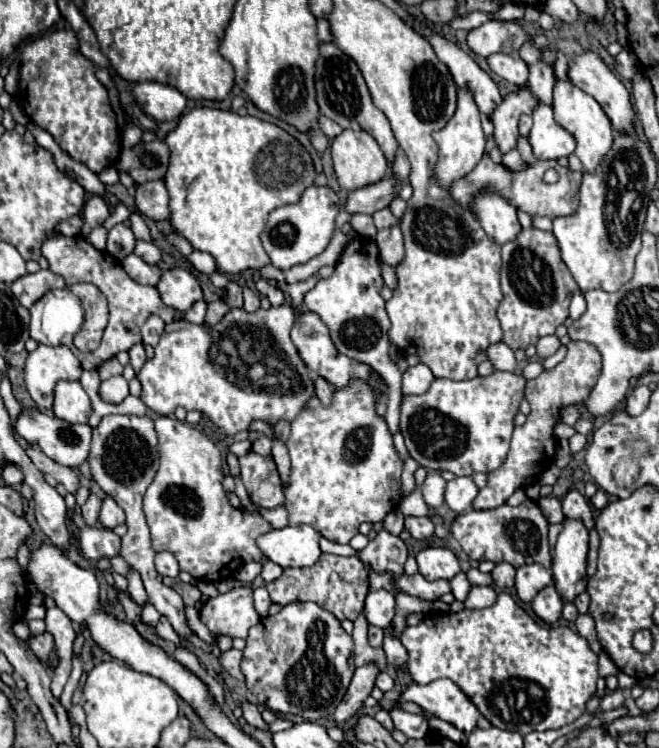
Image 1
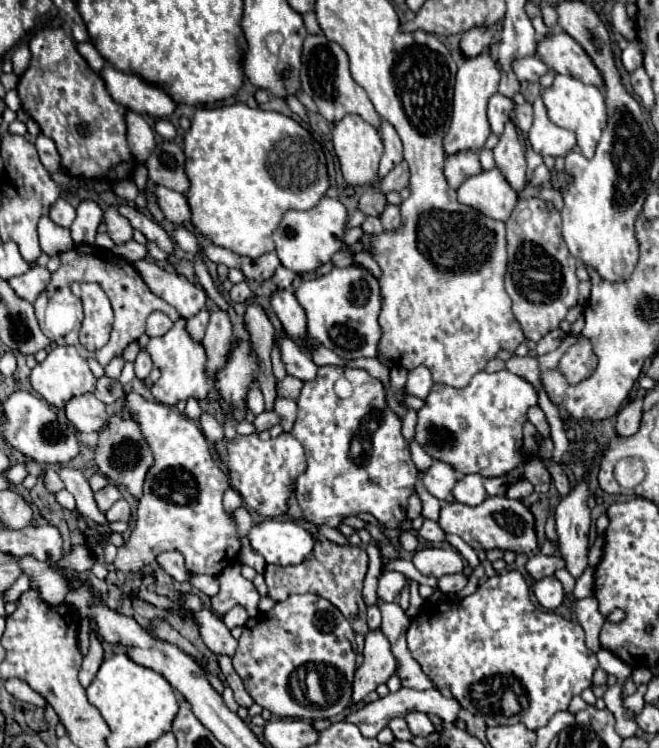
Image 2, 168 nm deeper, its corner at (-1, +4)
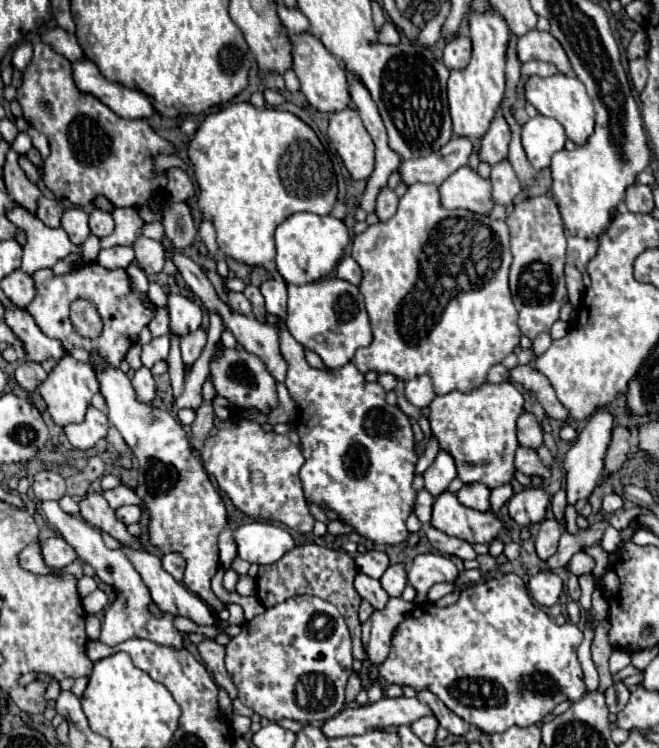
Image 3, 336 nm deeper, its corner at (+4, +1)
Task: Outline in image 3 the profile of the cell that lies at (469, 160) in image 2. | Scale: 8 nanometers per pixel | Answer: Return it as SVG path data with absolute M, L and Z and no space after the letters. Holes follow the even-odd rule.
M451 136L451 140L437 152L415 158L415 160L403 160L401 176L407 186L415 182L427 182L427 184L441 184L447 176L451 176L457 168L467 166L471 156L473 144L467 138Z

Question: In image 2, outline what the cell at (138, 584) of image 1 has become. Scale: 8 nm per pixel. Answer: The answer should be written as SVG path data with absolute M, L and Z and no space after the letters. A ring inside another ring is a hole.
M130 393L126 395L124 403L130 417L138 419L142 433L154 453L154 465L150 467L144 483L144 495L138 503L136 513L136 527L130 533L130 539L118 549L114 567L122 573L140 573L142 567L150 565L156 555L164 551L180 551L186 559L186 569L190 573L206 573L206 575L220 575L226 567L238 561L240 553L240 539L238 539L238 527L236 521L226 513L222 505L222 495L230 487L228 475L218 467L218 463L212 457L212 447L202 435L200 427L186 419L180 411L172 409L168 405L156 403L156 401L144 401L140 395Z

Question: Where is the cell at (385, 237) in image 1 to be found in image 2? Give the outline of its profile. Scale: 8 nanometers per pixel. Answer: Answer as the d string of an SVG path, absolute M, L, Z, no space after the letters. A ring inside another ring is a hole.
M388 205L380 215L380 221L386 231L396 231L396 227L400 227L400 209L396 205Z

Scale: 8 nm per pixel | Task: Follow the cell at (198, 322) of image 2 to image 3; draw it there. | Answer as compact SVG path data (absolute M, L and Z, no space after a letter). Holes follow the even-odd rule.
M199 328L197 332L191 332L191 334L181 338L181 354L183 354L185 366L191 366L199 358L205 342L207 342L207 332L203 328Z

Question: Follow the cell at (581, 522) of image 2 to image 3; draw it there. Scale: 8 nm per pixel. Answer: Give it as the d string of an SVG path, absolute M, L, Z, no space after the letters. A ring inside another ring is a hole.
M597 408L595 414L589 418L587 426L577 436L575 444L571 446L571 450L565 454L563 466L567 470L567 502L569 504L575 504L579 498L589 498L591 492L595 490L595 486L599 484L601 474L603 474L605 452L607 452L607 446L611 442L611 430L613 430L613 426L615 426L613 414L607 412L605 408Z

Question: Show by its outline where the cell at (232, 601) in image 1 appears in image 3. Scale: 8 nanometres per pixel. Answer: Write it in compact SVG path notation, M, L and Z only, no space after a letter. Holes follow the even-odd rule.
M241 576L237 582L237 594L255 596L255 580L251 576Z

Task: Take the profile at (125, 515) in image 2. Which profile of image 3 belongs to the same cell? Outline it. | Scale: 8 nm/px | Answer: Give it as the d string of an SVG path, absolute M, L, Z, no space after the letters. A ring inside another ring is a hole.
M121 506L115 512L117 512L117 518L123 520L125 524L133 524L141 520L141 506Z

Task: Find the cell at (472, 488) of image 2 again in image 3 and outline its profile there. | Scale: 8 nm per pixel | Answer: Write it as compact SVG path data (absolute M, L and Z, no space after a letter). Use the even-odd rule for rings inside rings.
M467 484L457 492L459 500L469 506L475 508L479 512L489 512L491 510L491 502L489 502L489 488L483 484Z

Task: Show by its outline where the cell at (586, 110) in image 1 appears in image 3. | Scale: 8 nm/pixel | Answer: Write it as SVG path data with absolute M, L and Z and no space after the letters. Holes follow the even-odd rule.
M555 74L549 78L531 76L525 82L525 98L543 116L551 116L551 118L559 120L561 126L565 128L567 138L573 140L577 146L583 146L587 142L587 138L593 134L593 120L595 120L593 102L587 96L585 86L583 86L583 82L579 82L577 76L565 76L565 74Z

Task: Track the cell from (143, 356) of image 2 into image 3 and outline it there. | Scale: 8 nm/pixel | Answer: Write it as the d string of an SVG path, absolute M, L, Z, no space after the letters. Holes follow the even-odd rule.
M141 368L135 372L135 378L133 378L133 388L135 388L135 394L137 394L137 400L143 402L143 404L151 404L155 394L157 394L157 386L155 386L155 380L149 372L149 368Z

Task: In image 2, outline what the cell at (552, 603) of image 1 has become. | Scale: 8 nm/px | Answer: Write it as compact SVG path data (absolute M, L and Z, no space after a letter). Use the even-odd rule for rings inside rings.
M544 577L534 585L534 595L544 609L554 611L556 607L562 605L562 599L564 599L562 583L556 577Z

